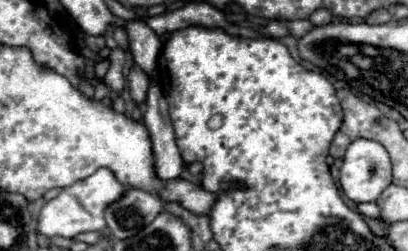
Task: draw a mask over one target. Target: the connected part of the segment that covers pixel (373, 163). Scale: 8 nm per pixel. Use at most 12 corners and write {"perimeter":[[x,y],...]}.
{"perimeter":[[354,140],[340,186],[356,204],[374,202],[390,182],[386,148]]}

